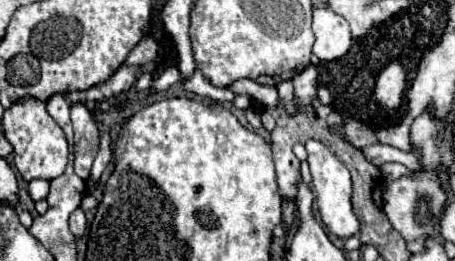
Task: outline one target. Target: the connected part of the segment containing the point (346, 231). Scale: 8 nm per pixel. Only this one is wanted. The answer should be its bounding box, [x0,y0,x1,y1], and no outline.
[305,140,359,238]

